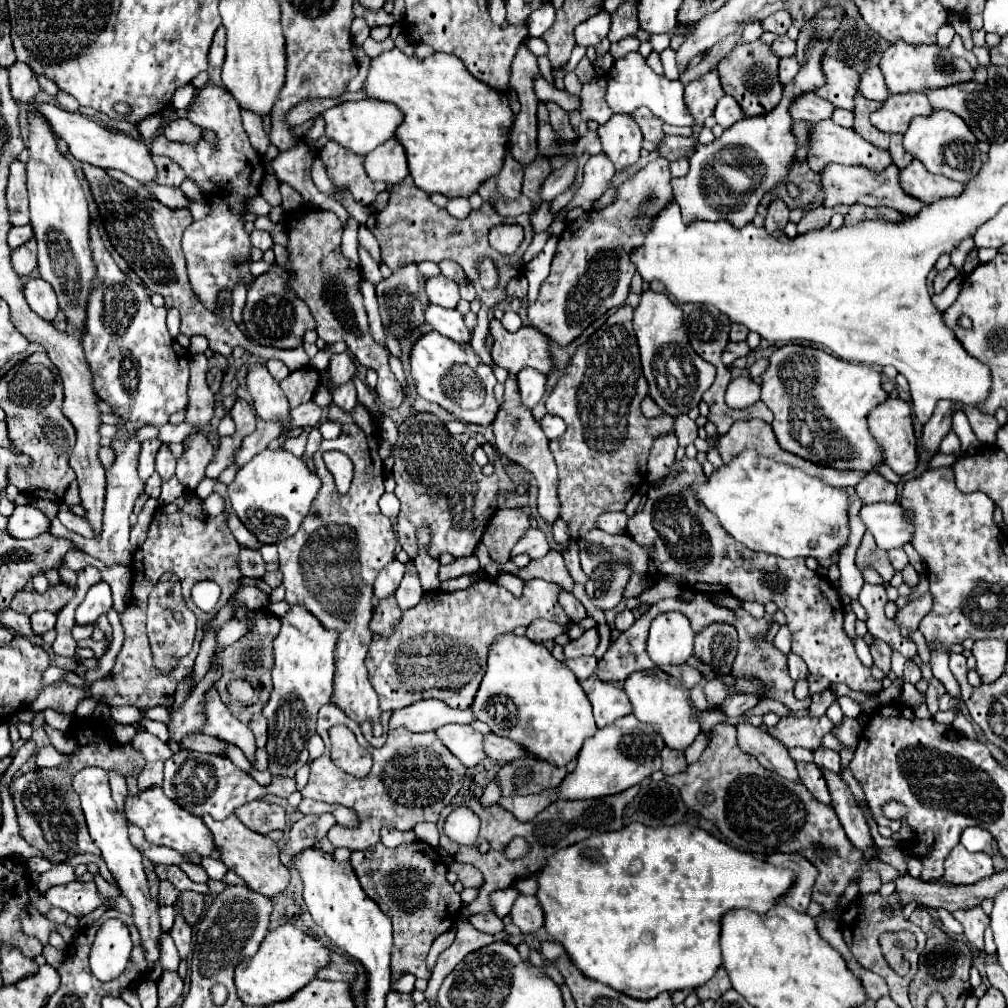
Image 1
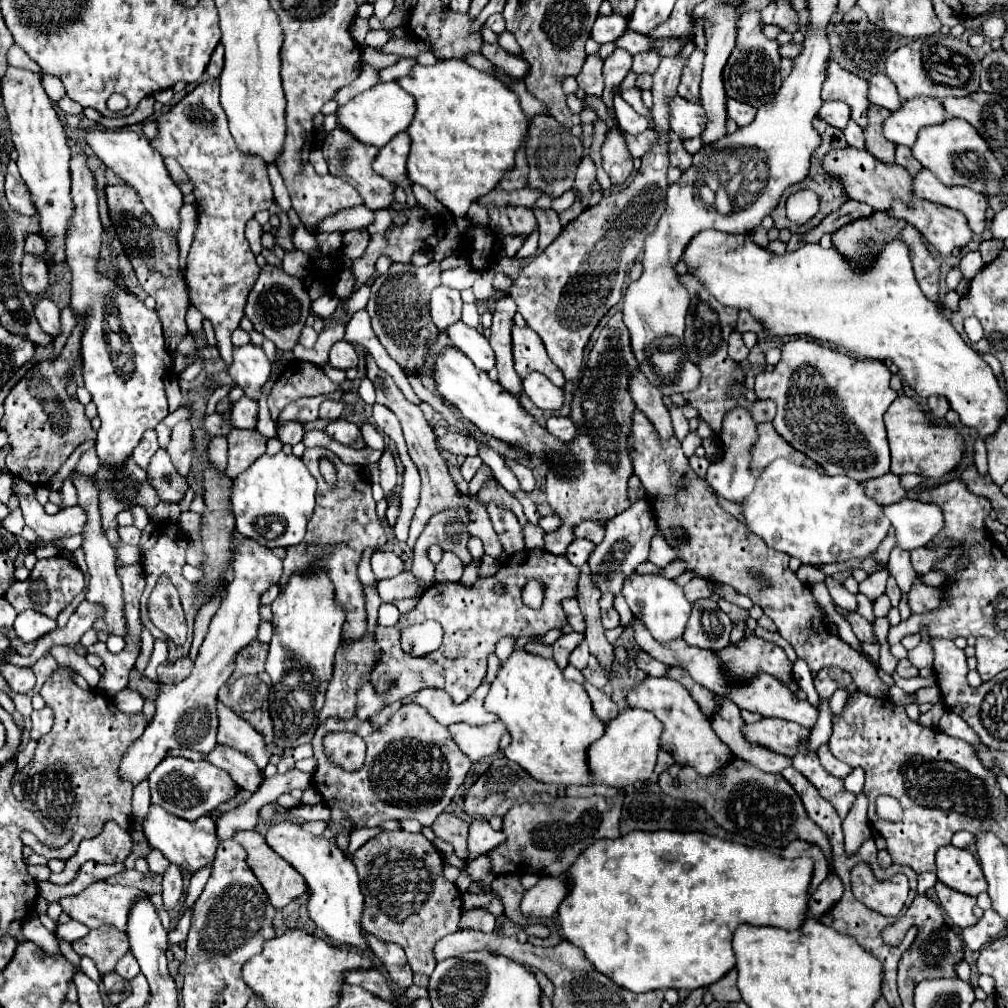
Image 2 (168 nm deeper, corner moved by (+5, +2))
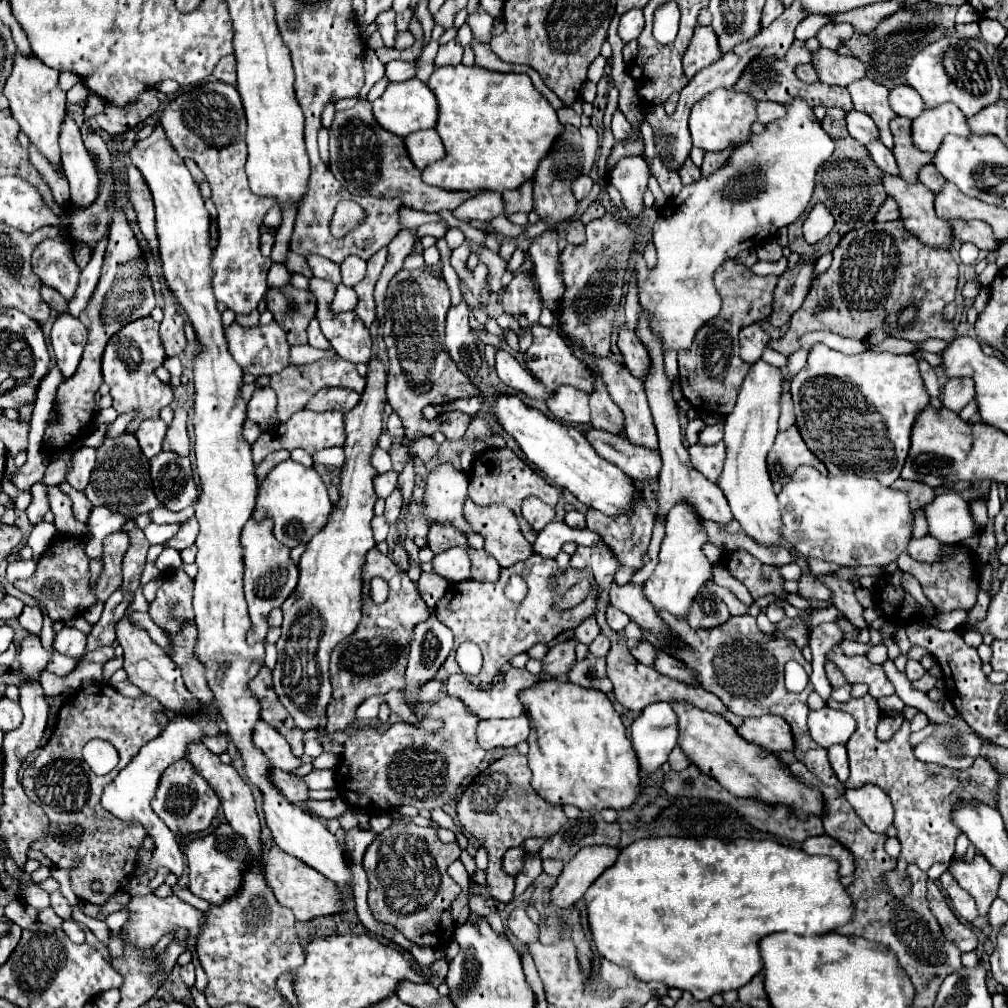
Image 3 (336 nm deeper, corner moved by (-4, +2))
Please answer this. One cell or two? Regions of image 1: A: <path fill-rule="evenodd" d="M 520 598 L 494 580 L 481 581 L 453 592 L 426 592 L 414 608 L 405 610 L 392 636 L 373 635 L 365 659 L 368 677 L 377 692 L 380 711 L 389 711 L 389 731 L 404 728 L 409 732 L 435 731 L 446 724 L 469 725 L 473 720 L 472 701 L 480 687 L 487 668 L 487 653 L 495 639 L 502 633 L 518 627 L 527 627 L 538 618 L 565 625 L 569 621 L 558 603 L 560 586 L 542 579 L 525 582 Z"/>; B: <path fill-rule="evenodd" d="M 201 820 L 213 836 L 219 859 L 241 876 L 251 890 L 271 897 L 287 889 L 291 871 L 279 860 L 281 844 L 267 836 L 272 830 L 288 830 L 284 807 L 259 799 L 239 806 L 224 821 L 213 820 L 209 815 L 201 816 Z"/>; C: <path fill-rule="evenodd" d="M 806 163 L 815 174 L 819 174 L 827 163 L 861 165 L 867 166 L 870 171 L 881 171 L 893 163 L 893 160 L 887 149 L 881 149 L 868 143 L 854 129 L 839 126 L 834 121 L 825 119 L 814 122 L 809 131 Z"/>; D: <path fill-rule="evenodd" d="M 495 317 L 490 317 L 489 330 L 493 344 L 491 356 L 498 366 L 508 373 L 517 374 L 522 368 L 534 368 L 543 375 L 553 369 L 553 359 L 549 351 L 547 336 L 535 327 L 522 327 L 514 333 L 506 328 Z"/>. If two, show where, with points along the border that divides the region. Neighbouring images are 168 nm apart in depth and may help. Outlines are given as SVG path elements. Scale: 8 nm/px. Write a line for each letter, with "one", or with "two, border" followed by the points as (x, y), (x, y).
A: two, border (470, 708), (457, 709), (437, 698), (423, 698), (404, 707), (393, 709), (390, 712)
B: two, border (235, 813), (248, 827), (266, 835)
C: one
D: one

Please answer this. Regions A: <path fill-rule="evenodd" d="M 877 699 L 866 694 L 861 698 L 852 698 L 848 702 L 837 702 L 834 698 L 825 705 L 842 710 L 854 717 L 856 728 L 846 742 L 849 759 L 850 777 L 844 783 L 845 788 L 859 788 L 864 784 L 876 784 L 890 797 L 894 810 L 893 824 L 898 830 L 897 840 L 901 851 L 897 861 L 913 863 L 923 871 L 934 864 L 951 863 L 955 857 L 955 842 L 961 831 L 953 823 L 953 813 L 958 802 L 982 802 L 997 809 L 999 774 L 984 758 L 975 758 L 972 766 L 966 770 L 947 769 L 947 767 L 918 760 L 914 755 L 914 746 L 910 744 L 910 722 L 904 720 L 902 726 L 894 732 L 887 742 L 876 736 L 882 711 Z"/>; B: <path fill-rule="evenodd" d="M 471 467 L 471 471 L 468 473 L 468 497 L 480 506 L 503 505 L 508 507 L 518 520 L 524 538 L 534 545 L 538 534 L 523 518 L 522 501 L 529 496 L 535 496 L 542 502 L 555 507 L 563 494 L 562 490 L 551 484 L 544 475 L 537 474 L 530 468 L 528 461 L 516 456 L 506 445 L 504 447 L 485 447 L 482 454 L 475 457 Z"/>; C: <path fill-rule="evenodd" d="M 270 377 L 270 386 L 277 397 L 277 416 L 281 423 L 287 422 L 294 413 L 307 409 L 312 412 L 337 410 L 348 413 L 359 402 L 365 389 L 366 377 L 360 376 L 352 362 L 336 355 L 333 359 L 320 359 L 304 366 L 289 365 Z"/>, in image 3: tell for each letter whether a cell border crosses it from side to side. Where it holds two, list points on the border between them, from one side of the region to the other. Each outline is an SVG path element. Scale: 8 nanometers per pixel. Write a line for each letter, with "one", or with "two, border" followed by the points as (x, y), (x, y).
A: one
B: one
C: two, border (360, 394), (353, 389), (340, 386), (322, 387), (305, 404), (305, 408)

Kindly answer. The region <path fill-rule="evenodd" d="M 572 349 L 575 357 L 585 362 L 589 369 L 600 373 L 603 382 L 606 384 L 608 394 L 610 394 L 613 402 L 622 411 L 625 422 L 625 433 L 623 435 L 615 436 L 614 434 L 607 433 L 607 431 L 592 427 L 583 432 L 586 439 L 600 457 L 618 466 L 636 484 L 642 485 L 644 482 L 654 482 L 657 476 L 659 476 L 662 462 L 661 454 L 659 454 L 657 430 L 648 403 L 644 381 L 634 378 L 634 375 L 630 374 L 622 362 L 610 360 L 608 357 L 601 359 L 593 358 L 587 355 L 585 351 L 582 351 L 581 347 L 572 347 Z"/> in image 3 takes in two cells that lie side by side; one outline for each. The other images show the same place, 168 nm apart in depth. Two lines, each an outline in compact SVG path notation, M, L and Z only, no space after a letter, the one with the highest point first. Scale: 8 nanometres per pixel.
M572 347L572 349L575 357L581 359L589 369L598 371L600 376L602 376L603 382L606 384L608 394L610 394L613 402L618 405L618 408L622 411L625 422L624 435L626 435L626 438L629 438L629 442L633 443L634 446L642 446L649 450L659 451L657 430L654 425L650 405L648 403L644 381L639 378L634 378L634 375L630 374L622 362L610 360L608 357L601 359L593 358L590 355L587 355L585 351L582 351L581 347Z
M594 427L583 433L600 457L618 466L636 484L654 482L659 476L662 467L659 451L634 446L624 434L615 436Z

